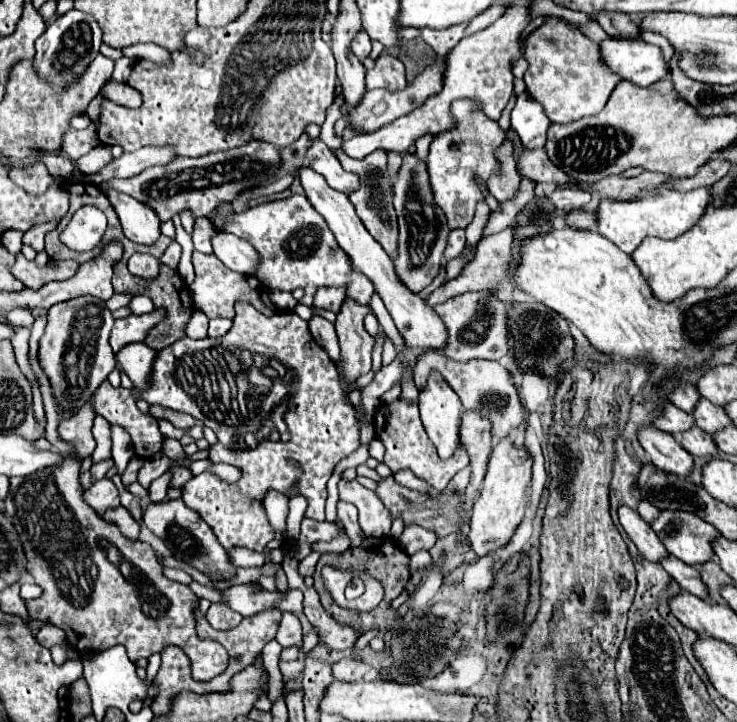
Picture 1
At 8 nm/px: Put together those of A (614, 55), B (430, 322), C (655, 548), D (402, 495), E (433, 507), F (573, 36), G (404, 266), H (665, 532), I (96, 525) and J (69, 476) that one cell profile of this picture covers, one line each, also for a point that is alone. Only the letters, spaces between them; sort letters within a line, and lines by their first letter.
A
B
C
D E
F
G
H
I J

